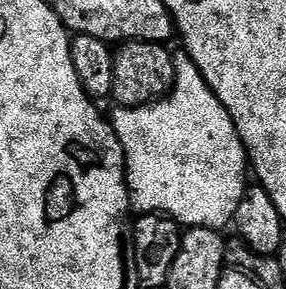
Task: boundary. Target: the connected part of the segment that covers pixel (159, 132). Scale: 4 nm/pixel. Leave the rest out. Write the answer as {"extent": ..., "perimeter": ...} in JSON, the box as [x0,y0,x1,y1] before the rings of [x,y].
{"extent":[112,53,248,229],"perimeter":[[[185,53],[174,55],[174,87],[161,99],[157,99],[154,103],[147,103],[145,107],[123,107],[118,105],[113,109],[115,111],[114,115],[112,114],[112,126],[116,137],[122,142],[122,148],[126,154],[126,188],[130,194],[130,206],[135,212],[144,215],[168,215],[186,229],[192,227],[223,229],[222,227],[227,226],[229,228],[233,224],[236,209],[240,209],[240,201],[248,190],[248,182],[246,183],[246,175],[248,179],[246,147],[240,141],[240,133],[236,129],[228,109],[224,109],[224,105],[216,97],[216,93],[212,93],[212,89],[204,81],[200,69],[194,64],[190,55]]]}

